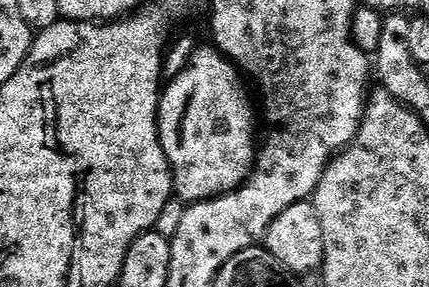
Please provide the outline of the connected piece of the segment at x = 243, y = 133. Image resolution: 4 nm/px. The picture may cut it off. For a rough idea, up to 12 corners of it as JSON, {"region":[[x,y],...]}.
{"region":[[207,46],[159,95],[174,197],[238,190],[257,153],[241,71]]}

